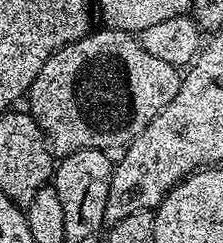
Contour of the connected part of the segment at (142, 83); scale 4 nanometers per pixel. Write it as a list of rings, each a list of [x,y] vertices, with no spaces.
[[[93,29],[86,37],[54,51],[28,89],[27,113],[44,133],[53,155],[79,150],[112,152],[115,146],[127,146],[174,100],[180,87],[181,71],[150,56],[135,33],[103,29]]]

